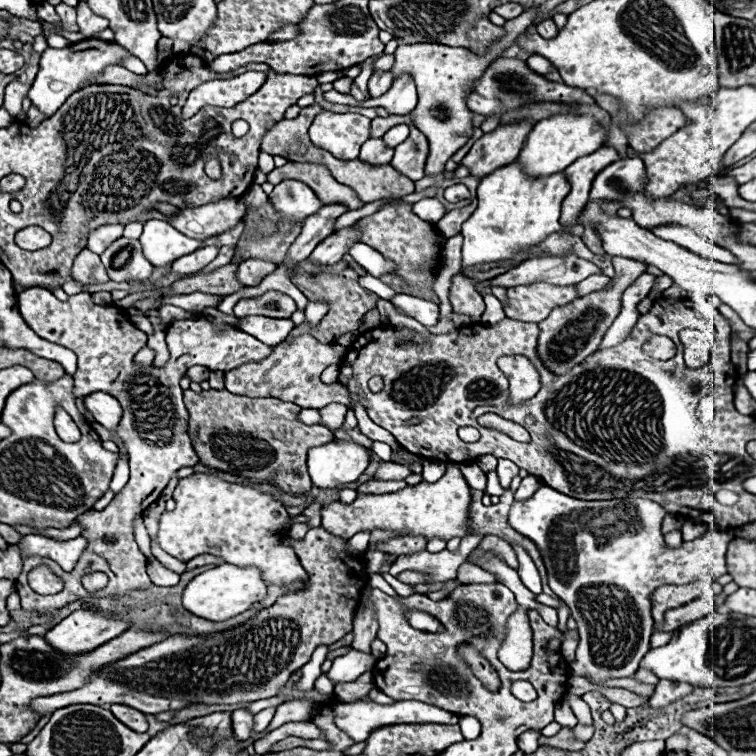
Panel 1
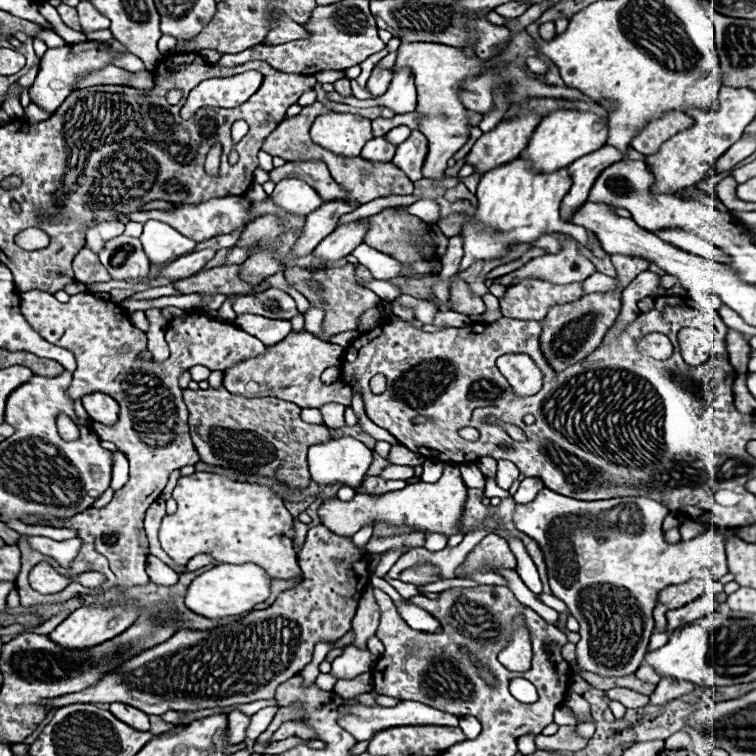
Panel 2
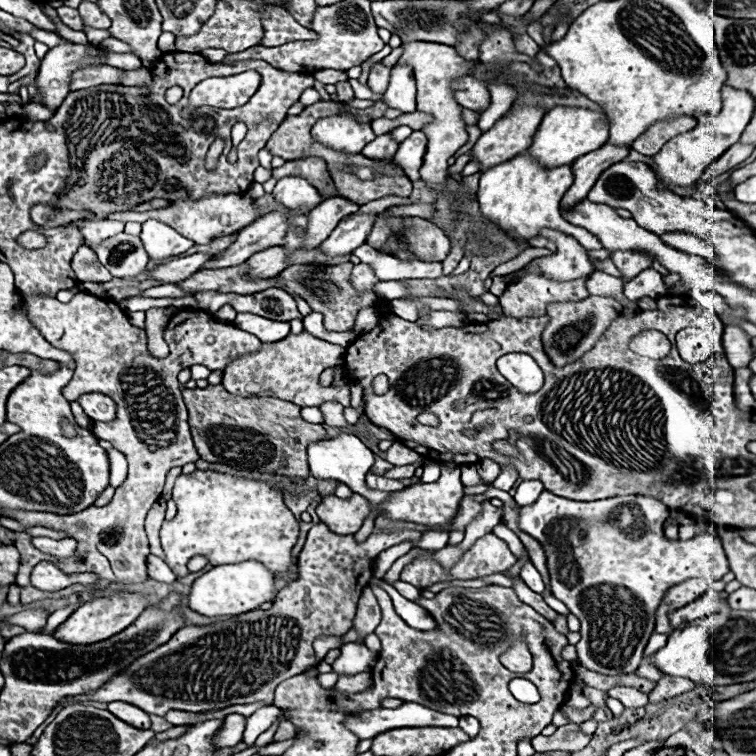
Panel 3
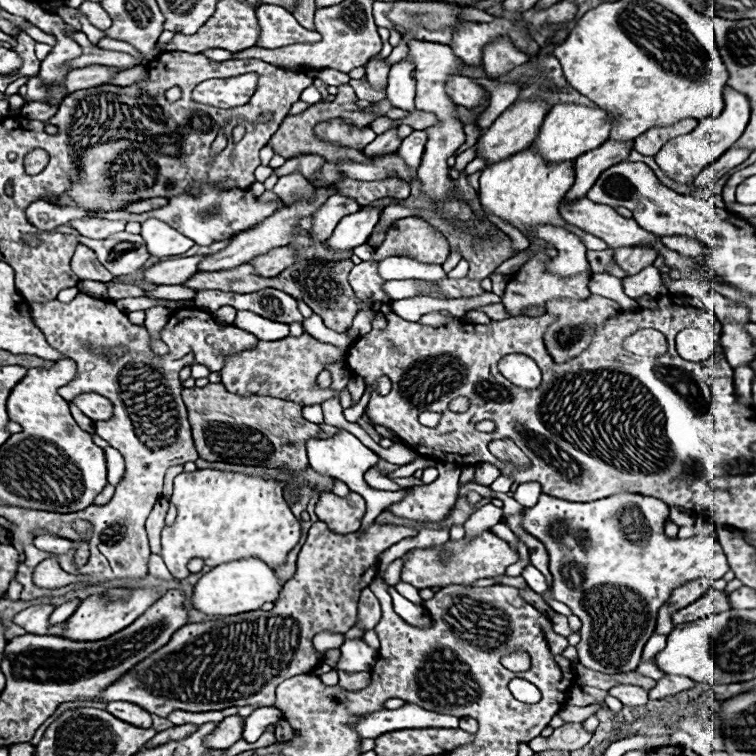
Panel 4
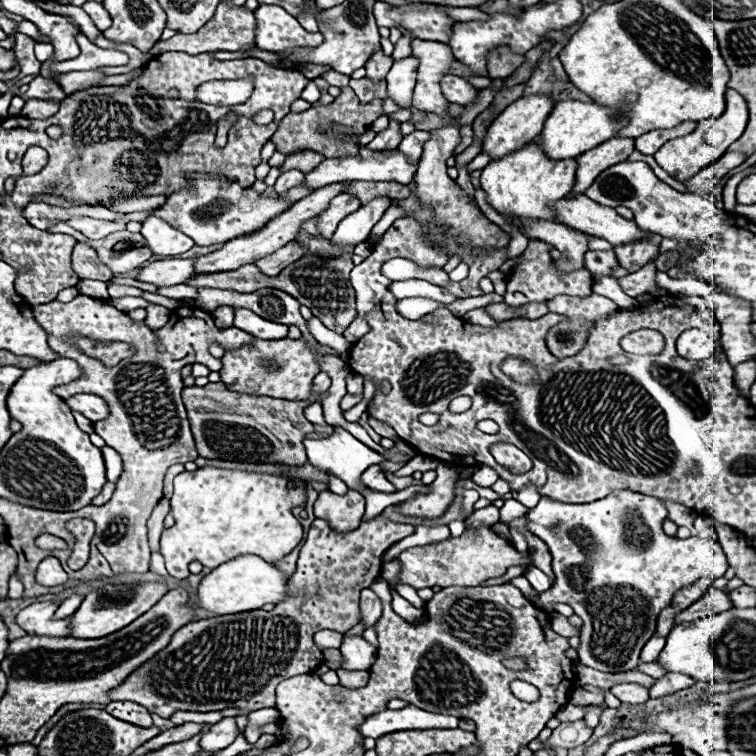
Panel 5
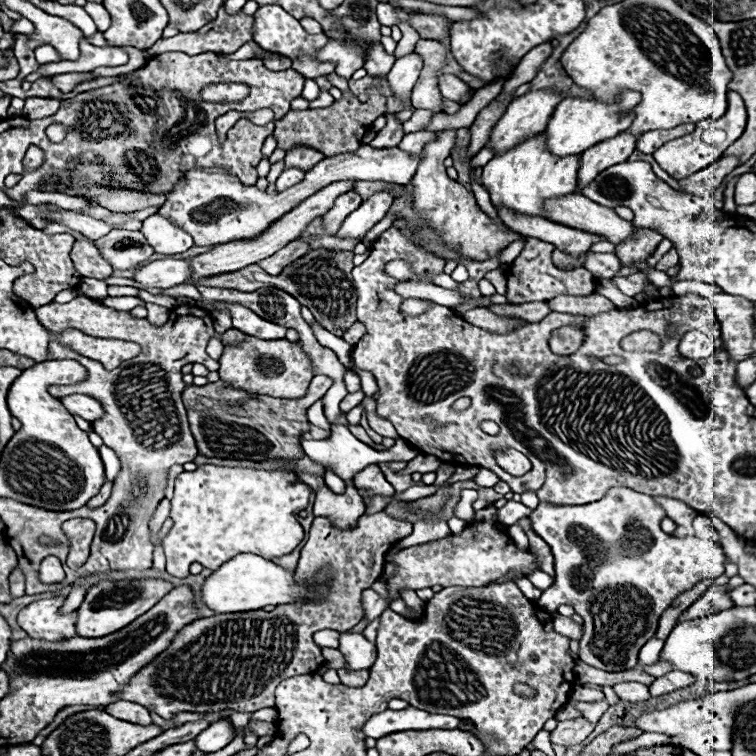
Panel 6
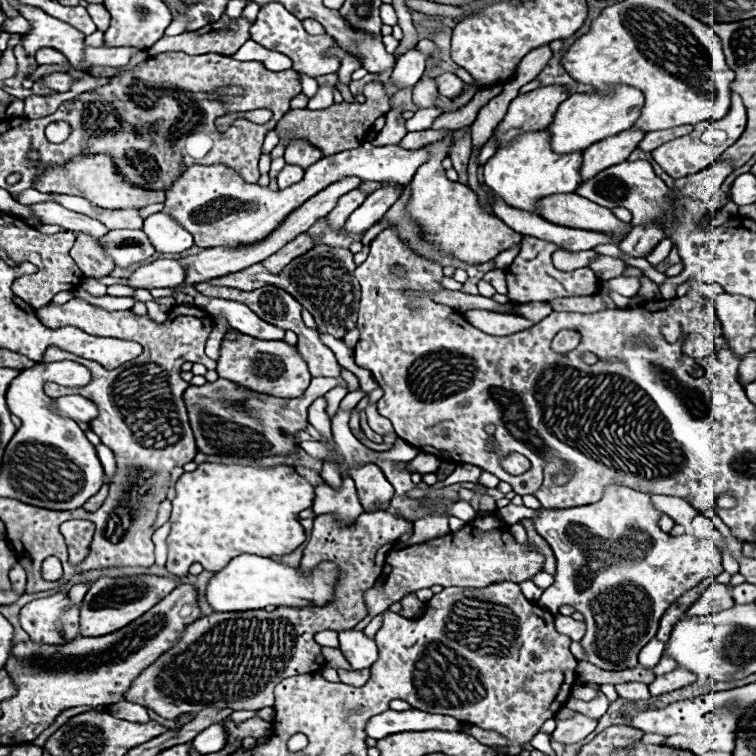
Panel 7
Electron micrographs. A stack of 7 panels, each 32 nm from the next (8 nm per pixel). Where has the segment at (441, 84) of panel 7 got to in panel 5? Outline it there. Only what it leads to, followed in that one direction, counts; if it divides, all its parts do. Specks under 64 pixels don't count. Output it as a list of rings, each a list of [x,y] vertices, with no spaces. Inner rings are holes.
[[[448,74],[442,78],[442,90],[444,90],[444,96],[454,102],[454,104],[462,104],[462,106],[470,106],[476,102],[476,96],[480,92],[480,88],[472,86],[466,78],[460,78],[460,76],[454,76],[454,74]]]

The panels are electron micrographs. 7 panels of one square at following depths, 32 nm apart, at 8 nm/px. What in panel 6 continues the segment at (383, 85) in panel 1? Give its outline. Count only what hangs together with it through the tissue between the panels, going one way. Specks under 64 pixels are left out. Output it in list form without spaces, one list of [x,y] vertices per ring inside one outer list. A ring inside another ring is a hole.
[[[378,44],[378,46],[372,46],[372,48],[368,50],[364,68],[368,70],[368,76],[382,78],[382,76],[386,76],[386,74],[390,72],[394,60],[396,60],[396,58],[390,56],[390,54],[386,54],[384,48],[382,48],[382,44]]]

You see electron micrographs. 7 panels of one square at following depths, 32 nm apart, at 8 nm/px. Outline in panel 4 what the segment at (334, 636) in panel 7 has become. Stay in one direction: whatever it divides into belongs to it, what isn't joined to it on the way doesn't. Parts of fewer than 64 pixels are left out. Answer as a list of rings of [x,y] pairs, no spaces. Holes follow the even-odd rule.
[[[320,632],[316,638],[314,638],[314,648],[318,650],[320,656],[326,654],[326,650],[332,650],[332,648],[340,648],[344,642],[344,636],[342,634],[330,634],[330,632]]]

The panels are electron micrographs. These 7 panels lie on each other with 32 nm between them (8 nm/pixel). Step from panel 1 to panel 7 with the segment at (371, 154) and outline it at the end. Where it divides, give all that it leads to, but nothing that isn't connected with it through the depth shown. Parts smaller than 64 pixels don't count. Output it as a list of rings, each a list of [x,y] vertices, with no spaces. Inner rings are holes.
[[[390,110],[386,114],[386,126],[378,132],[378,136],[372,140],[374,146],[394,146],[400,142],[400,138],[406,134],[406,128],[404,128],[404,120],[400,118],[404,110]]]

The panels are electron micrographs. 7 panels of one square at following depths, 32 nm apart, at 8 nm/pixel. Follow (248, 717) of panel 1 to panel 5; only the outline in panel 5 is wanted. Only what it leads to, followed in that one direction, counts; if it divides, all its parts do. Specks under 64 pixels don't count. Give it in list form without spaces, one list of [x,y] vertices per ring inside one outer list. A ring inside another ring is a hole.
[[[230,716],[230,718],[222,718],[220,722],[216,722],[212,726],[210,732],[206,732],[200,740],[200,746],[202,750],[206,752],[218,752],[226,746],[230,746],[240,734],[240,728],[236,726],[236,718]]]

